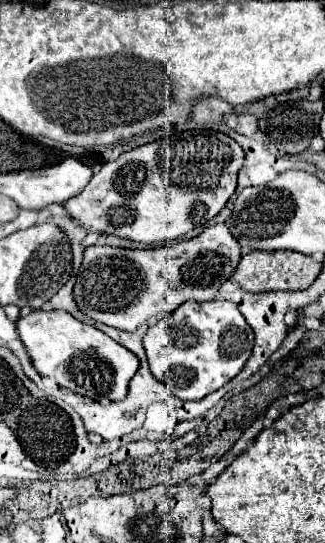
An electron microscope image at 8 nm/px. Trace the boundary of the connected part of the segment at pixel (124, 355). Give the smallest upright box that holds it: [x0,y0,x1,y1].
[18,311,138,403]

